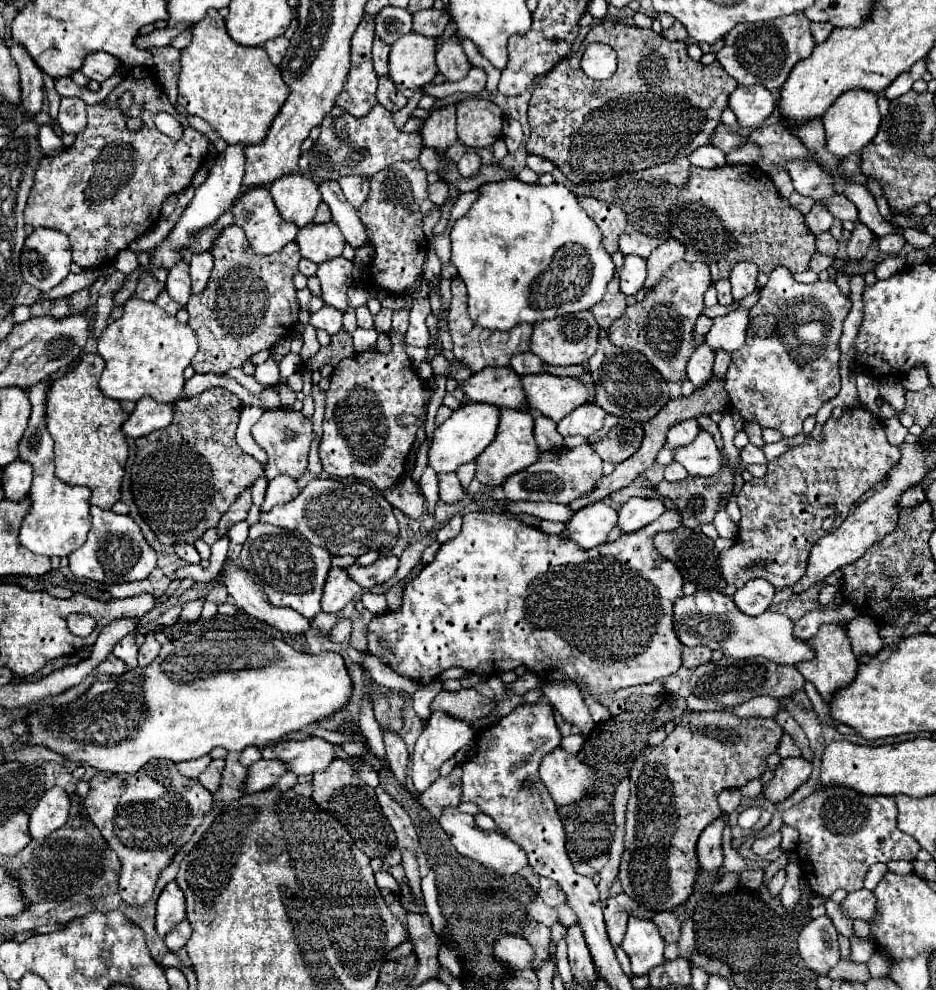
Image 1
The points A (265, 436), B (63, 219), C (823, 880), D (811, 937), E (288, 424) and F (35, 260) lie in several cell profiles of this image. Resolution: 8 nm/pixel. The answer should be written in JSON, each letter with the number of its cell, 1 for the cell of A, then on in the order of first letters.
{"A":1,"B":2,"C":3,"D":4,"E":1,"F":5}

